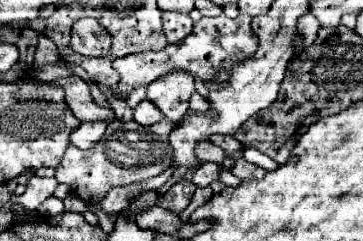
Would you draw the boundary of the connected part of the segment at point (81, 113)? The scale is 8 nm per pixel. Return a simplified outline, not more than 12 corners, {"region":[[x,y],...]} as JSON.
{"region":[[79,76],[57,78],[65,102],[81,120],[115,120],[109,106],[93,100]]}

